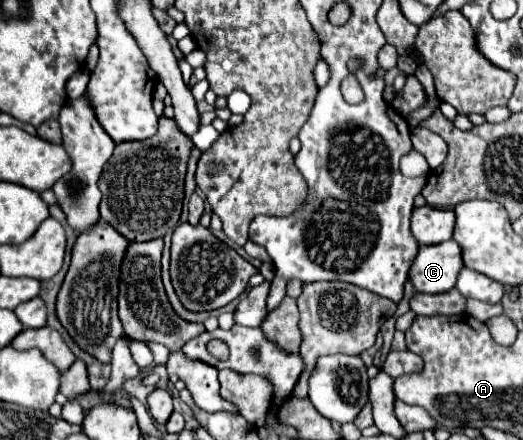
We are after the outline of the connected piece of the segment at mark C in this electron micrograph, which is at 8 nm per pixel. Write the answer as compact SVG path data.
M449 239L437 245L419 247L409 269L409 281L419 293L445 293L455 287L461 269L461 249L453 239Z

